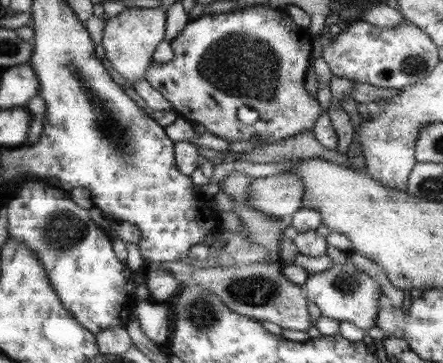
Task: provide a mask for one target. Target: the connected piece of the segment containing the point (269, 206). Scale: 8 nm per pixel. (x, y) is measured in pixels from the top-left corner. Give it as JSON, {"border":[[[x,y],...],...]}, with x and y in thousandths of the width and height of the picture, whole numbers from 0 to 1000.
{"border":[[[666,474],[576,490],[560,529],[560,573],[619,601],[661,595],[682,570],[691,523]]]}

